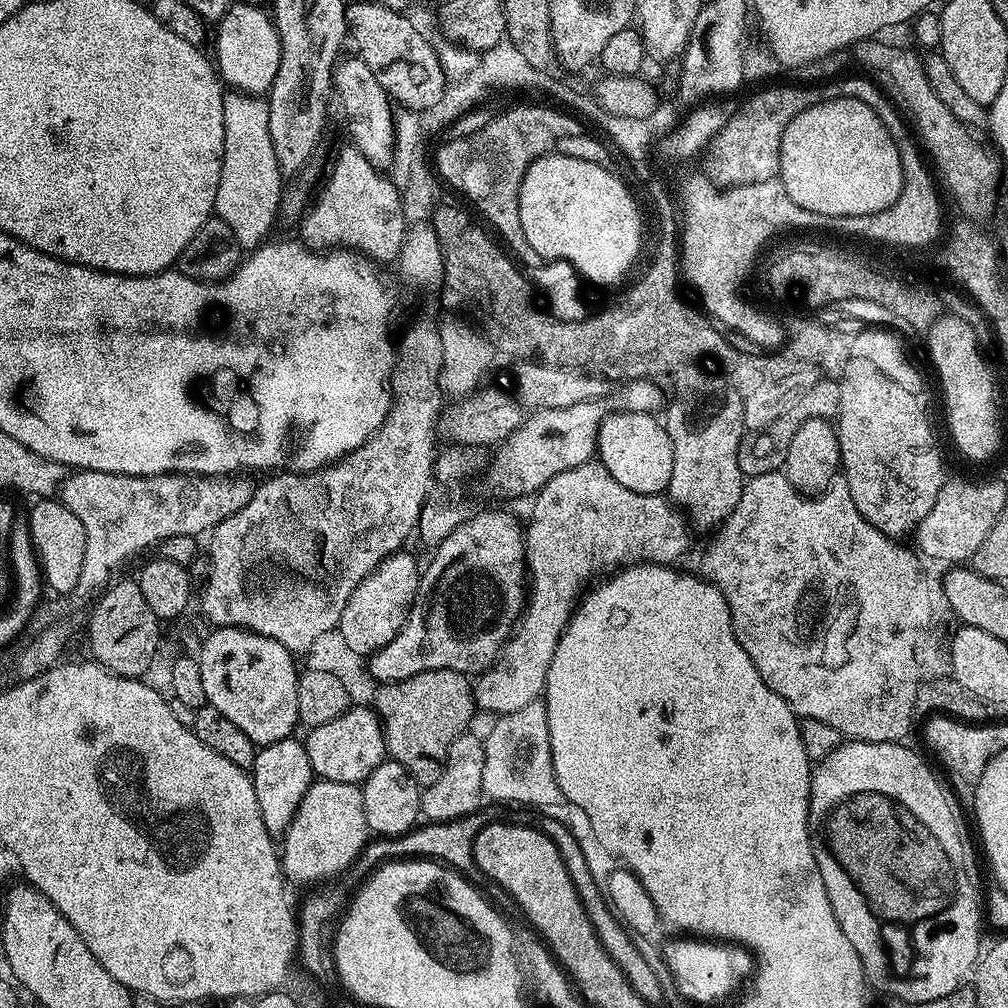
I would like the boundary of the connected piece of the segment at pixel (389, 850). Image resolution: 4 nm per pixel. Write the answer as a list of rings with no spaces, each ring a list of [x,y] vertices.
[[[487,806],[466,814],[457,820],[442,820],[439,822],[424,822],[405,832],[402,836],[391,838],[376,838],[365,844],[353,862],[352,867],[335,882],[325,883],[311,889],[308,897],[298,904],[298,927],[300,930],[300,947],[298,949],[298,964],[305,968],[316,979],[320,988],[337,987],[336,974],[336,938],[334,925],[343,917],[355,891],[376,871],[377,867],[393,858],[427,858],[437,861],[461,874],[477,871],[476,859],[472,851],[474,842],[487,824],[493,823],[494,816]]]

